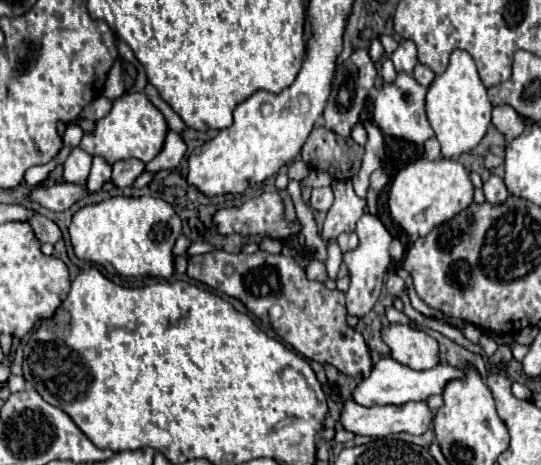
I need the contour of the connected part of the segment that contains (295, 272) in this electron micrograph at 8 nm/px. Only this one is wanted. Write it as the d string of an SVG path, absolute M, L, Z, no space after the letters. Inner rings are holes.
M218 249L206 255L190 257L188 277L242 301L248 311L262 321L262 325L270 325L288 345L292 345L306 359L318 361L322 365L332 365L346 377L370 375L370 349L362 333L346 323L348 311L344 305L344 293L338 289L328 289L324 283L310 281L306 277L306 271L294 261L294 257L286 257L282 253L272 255L266 251L256 251L252 255L226 253ZM276 301L278 305L282 305L284 311L280 321L272 321L268 315L268 309Z

